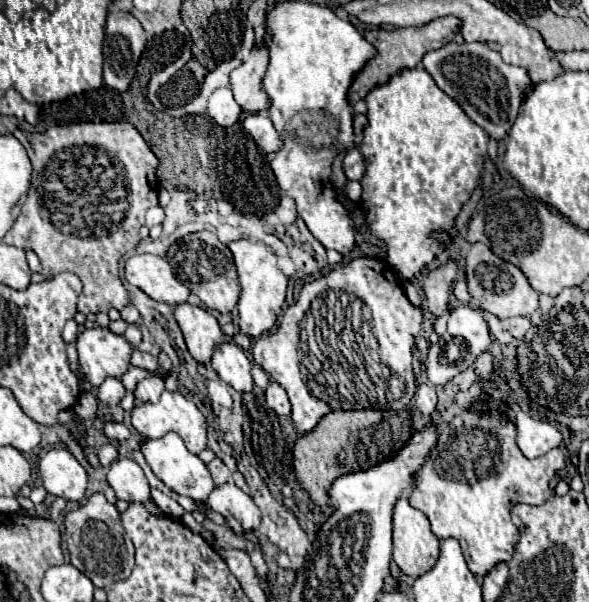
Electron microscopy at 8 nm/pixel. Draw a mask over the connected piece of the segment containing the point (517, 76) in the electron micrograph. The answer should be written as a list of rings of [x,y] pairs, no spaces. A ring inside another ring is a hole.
[[[450,42],[438,50],[428,52],[422,64],[430,72],[438,88],[444,90],[452,100],[456,100],[458,106],[468,114],[468,118],[476,122],[480,128],[484,128],[484,132],[494,140],[502,140],[508,134],[510,126],[516,120],[520,104],[532,86],[530,76],[526,74],[524,68],[506,64],[498,52],[490,50],[482,42],[472,44]]]

